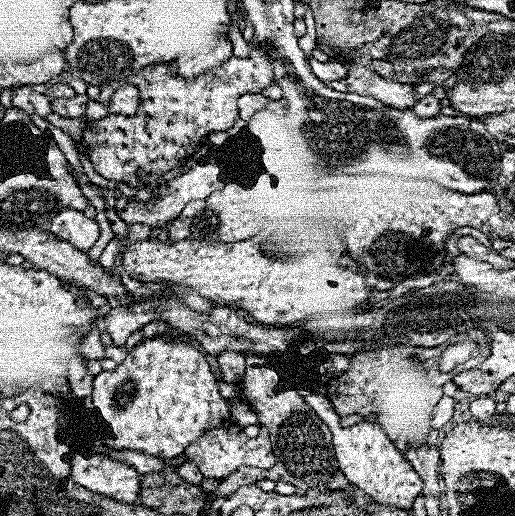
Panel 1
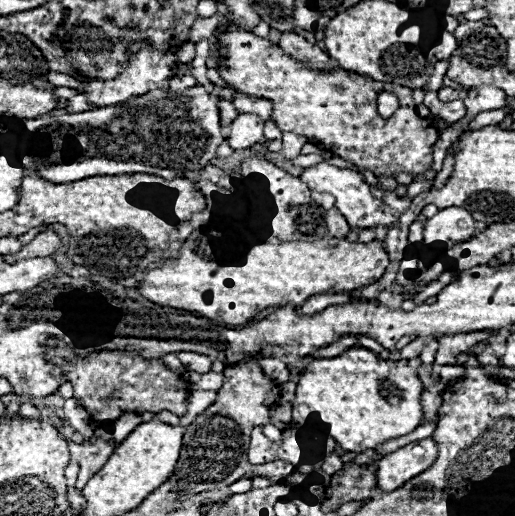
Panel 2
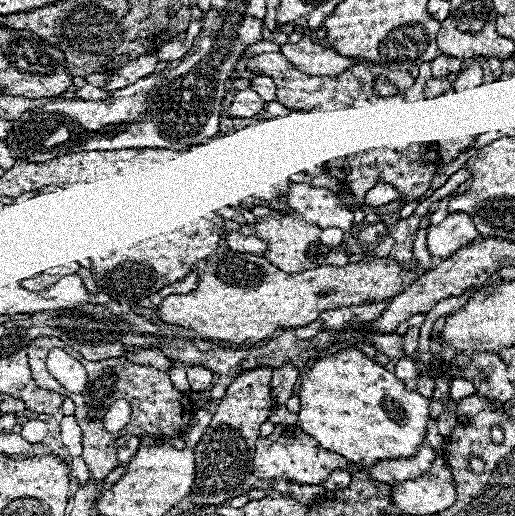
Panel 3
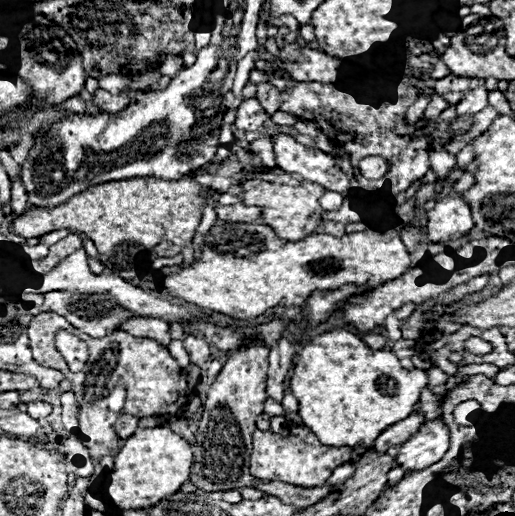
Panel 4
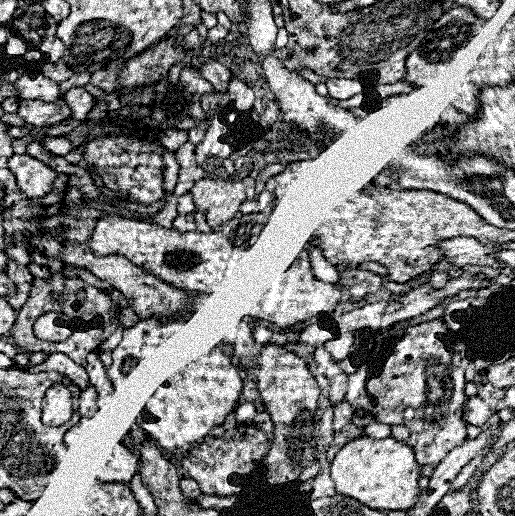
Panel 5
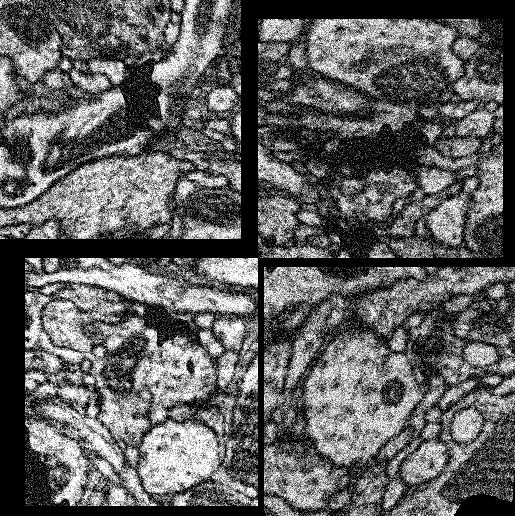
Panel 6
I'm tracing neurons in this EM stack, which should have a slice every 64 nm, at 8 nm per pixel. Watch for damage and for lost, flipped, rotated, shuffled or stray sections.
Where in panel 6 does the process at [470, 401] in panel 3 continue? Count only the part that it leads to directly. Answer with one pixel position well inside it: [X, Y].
[490, 380]

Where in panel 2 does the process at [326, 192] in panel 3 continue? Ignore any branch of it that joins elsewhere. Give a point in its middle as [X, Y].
[364, 206]

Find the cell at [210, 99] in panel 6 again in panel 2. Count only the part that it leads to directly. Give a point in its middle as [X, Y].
[246, 130]

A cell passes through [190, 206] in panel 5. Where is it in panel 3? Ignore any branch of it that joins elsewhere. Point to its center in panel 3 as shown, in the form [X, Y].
[331, 237]

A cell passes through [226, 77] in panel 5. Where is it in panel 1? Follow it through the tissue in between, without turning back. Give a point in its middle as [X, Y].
[248, 103]

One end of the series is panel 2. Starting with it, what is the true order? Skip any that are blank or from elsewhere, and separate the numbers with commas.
2, 1, 3, 4, 6, 5

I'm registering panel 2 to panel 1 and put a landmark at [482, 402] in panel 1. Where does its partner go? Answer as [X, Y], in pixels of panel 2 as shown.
[30, 404]

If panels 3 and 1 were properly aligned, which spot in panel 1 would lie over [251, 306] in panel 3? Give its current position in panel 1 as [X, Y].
[263, 280]

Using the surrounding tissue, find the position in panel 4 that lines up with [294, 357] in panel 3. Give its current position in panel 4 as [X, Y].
[287, 343]

